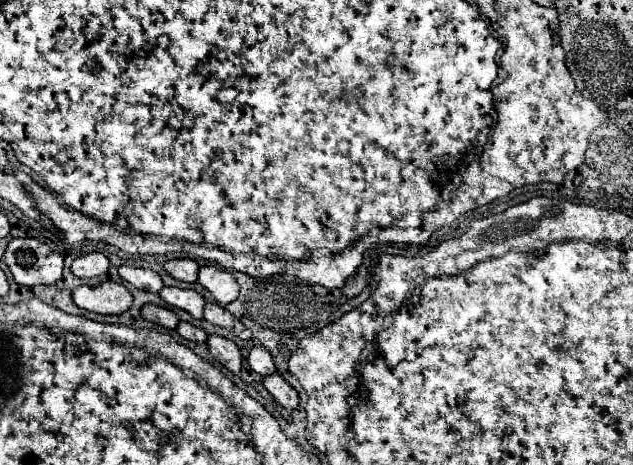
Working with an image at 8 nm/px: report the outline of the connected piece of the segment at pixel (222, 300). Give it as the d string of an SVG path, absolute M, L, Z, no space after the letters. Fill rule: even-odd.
M201 266L197 282L203 288L207 288L221 306L237 300L237 296L239 296L239 284L233 278L233 274L227 270L221 270L217 266Z

